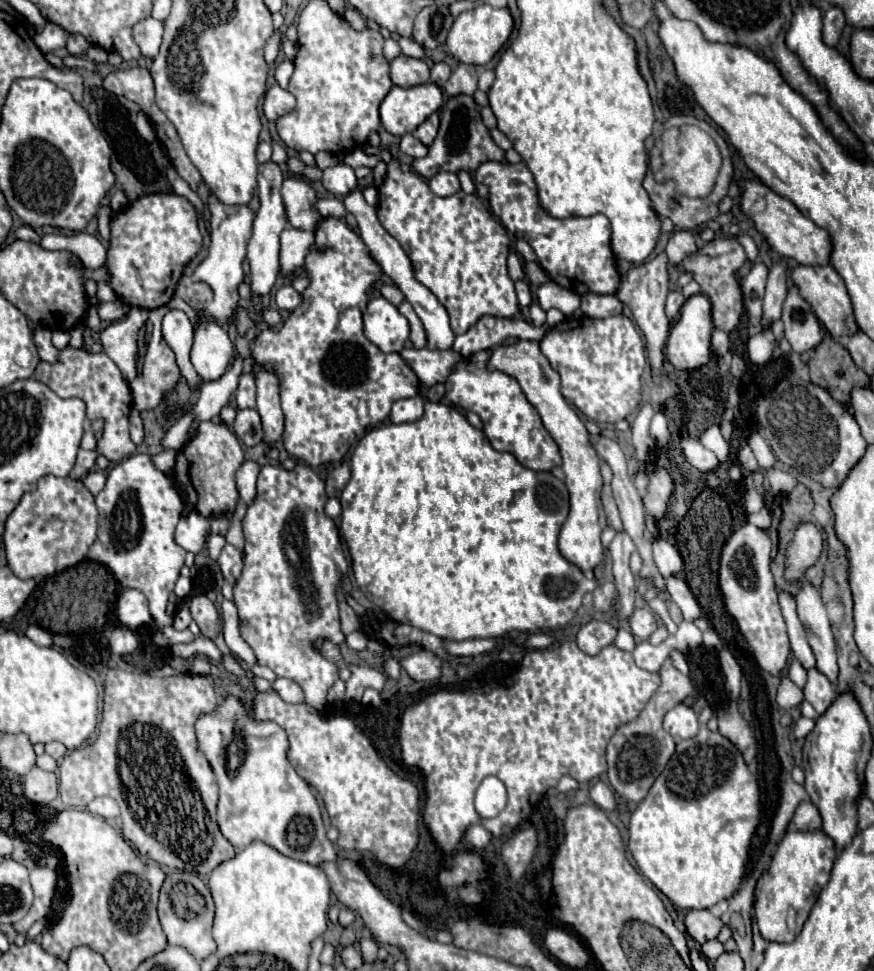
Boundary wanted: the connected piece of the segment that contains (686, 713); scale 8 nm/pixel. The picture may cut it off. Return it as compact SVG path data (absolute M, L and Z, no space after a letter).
M678 704L664 716L664 730L676 740L686 740L698 732L698 716L686 704Z

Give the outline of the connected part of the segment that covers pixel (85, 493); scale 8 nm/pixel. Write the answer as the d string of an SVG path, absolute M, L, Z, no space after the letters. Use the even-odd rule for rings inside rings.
M44 476L36 492L28 492L8 516L4 532L8 566L18 578L46 578L62 572L86 558L88 548L96 540L96 528L98 508L84 482L68 476Z

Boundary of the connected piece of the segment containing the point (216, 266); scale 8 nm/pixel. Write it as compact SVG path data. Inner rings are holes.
M212 192L208 198L210 208L210 248L208 256L196 266L192 276L182 276L176 286L176 296L186 298L186 302L196 308L202 316L214 316L218 324L226 326L232 322L234 306L238 304L238 284L244 278L242 262L246 258L246 244L252 236L252 224L256 218L256 212L244 204L244 206L228 206L222 204ZM192 286L206 286L206 288L192 288Z

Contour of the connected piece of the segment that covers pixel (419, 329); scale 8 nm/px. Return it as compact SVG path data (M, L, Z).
M404 300L398 310L408 318L410 322L410 342L416 346L416 348L424 348L426 346L426 332L424 332L424 326L420 322L420 318L416 316L416 312L412 310L412 306Z

